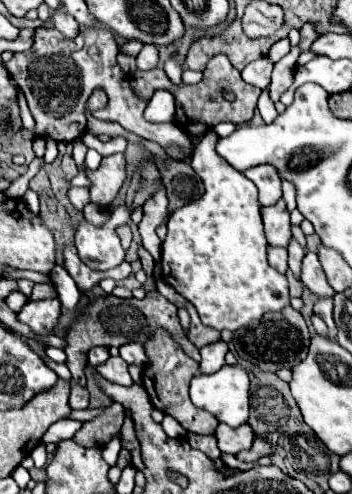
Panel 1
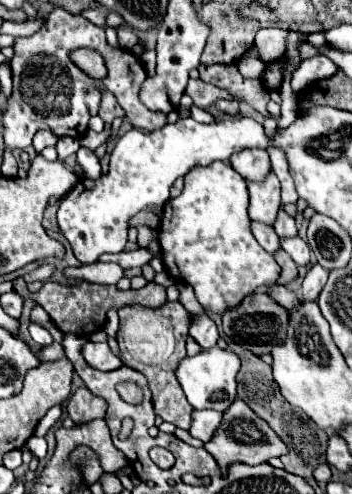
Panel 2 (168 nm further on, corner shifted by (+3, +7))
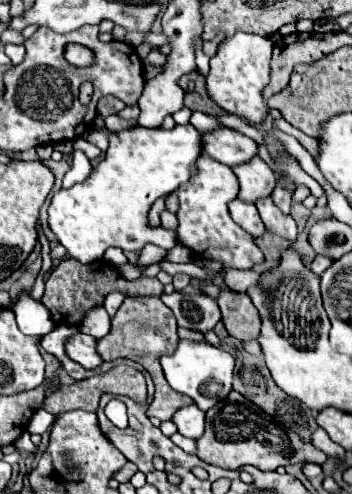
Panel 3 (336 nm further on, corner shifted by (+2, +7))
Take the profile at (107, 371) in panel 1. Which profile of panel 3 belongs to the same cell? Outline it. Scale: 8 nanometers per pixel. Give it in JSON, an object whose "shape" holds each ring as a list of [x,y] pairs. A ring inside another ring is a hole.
{"shape":[[[74,333],[72,337],[68,337],[66,345],[66,355],[80,363],[84,369],[94,369],[96,365],[102,363],[100,355],[96,353],[96,339],[92,335],[86,335],[86,333]]]}

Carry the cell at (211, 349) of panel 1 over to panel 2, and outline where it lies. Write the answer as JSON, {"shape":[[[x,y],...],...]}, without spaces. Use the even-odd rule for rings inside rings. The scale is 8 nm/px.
{"shape":[[[207,313],[195,315],[193,325],[191,325],[191,329],[189,329],[189,335],[191,335],[199,345],[201,345],[201,349],[217,347],[217,339],[219,339],[217,325],[209,319]]]}

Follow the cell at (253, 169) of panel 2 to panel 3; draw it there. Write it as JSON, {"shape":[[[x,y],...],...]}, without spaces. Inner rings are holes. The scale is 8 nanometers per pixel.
{"shape":[[[222,127],[212,133],[202,133],[202,151],[228,167],[236,167],[256,157],[258,145],[250,137]]]}

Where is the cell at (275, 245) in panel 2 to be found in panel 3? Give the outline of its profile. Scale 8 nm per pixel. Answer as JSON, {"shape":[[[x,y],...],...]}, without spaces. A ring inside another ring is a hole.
{"shape":[[[234,199],[230,203],[230,217],[244,229],[248,231],[252,237],[260,237],[264,233],[264,223],[260,223],[260,215],[256,213],[256,205],[254,203],[246,203],[242,199]]]}

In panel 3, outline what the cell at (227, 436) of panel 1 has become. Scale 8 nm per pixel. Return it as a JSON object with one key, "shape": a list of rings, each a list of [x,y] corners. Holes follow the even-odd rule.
{"shape":[[[196,405],[178,409],[172,415],[172,423],[176,425],[180,435],[196,439],[200,437],[200,433],[204,433],[204,411],[200,411]]]}

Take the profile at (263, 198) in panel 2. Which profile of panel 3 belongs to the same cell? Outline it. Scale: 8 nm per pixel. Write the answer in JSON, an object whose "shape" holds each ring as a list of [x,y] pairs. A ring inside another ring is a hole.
{"shape":[[[252,157],[248,163],[232,167],[232,171],[240,183],[238,197],[244,201],[254,203],[260,197],[270,195],[274,189],[276,175],[260,157]]]}

